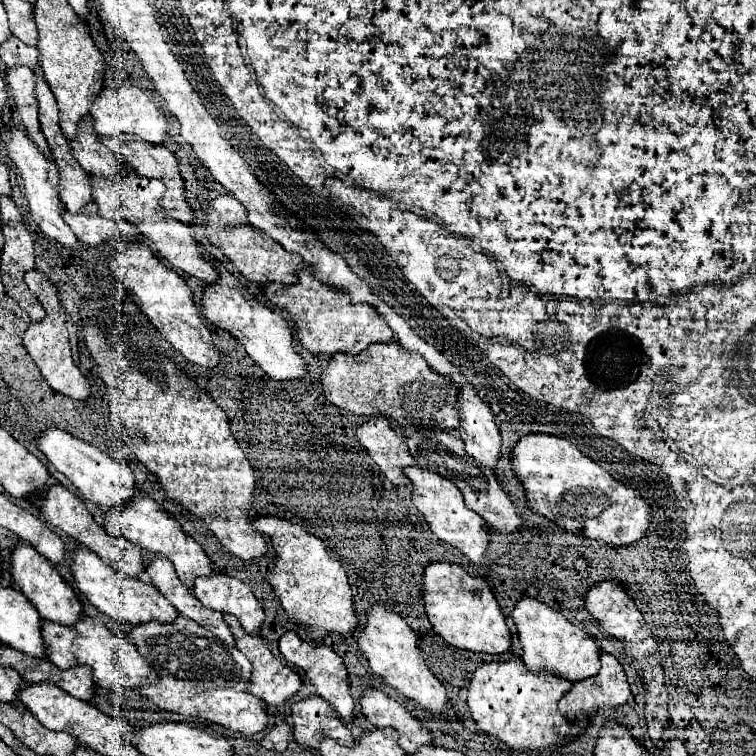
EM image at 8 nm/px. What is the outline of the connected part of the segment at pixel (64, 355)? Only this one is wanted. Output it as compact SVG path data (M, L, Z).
M29 270L25 274L25 282L27 282L31 294L41 302L41 306L45 308L47 314L45 314L45 318L41 322L31 322L31 326L27 328L27 332L23 336L23 346L27 348L29 356L35 360L41 374L45 376L45 380L49 382L49 386L55 392L65 394L65 396L69 396L73 400L87 400L91 396L91 386L89 386L87 378L81 374L81 370L77 368L77 364L71 358L69 336L67 336L67 326L65 326L65 314L63 314L63 308L59 304L57 294L49 286L49 280L37 270Z

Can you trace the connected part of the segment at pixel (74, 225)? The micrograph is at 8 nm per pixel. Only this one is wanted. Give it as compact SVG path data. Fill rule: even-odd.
M95 202L87 204L79 214L65 212L63 220L77 234L77 238L87 246L99 246L113 238L125 240L125 242L139 240L139 232L133 224L121 222L121 220L107 220L99 216L99 208L95 208Z

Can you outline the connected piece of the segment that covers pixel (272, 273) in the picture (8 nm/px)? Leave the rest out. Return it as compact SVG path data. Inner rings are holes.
M232 194L219 195L207 210L207 232L205 236L209 242L223 250L223 254L237 266L237 270L253 282L267 284L267 282L283 282L293 284L297 280L295 272L303 266L303 258L295 252L287 252L277 240L271 240L265 232L259 232L259 228L251 228L247 220L245 206Z

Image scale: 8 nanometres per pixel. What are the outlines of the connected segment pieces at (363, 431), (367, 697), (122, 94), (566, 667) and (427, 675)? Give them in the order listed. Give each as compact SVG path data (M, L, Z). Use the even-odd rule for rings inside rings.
M375 418L357 428L357 436L363 440L365 448L371 448L371 458L377 464L397 464L413 466L415 458L407 450L403 436L395 434L385 418Z
M367 688L367 692L363 692L359 702L361 702L361 714L375 728L391 726L399 732L399 746L407 754L415 754L421 744L433 742L429 732L399 702L395 702L387 694Z
M123 84L117 88L103 88L103 92L95 98L93 108L91 108L91 118L95 124L95 132L99 136L115 136L115 134L133 134L139 136L141 140L153 144L153 146L163 146L167 128L157 126L157 124L169 124L163 112L151 102L151 98L143 98L143 92L137 86Z
M523 598L517 602L513 610L513 620L519 632L519 640L523 646L523 662L531 670L547 670L553 672L555 676L567 678L569 682L579 682L585 678L591 678L599 672L601 662L599 662L599 648L591 636L587 636L581 628L571 624L563 614L555 612L553 608L533 600L533 598Z
M375 606L369 610L367 624L359 636L359 650L369 660L369 666L375 674L379 674L391 688L401 692L405 698L417 702L421 708L431 710L435 714L443 714L449 708L449 698L443 682L429 670L421 650L417 646L417 636L413 628L395 612Z

